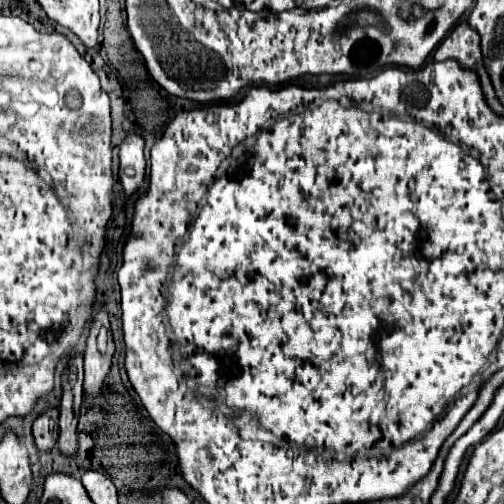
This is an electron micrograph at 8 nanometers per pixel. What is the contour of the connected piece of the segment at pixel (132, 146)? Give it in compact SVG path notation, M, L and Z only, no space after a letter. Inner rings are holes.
M130 134L120 146L120 182L124 186L124 194L132 198L142 184L146 174L144 160L144 140L138 134Z

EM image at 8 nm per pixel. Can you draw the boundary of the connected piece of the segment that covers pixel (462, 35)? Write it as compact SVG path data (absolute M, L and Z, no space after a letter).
M460 22L458 26L454 26L454 30L446 36L446 40L442 40L442 44L434 52L434 60L436 62L456 60L462 68L478 74L484 94L488 90L492 90L490 78L482 66L480 38L478 38L478 34L474 34L474 30L466 22Z

